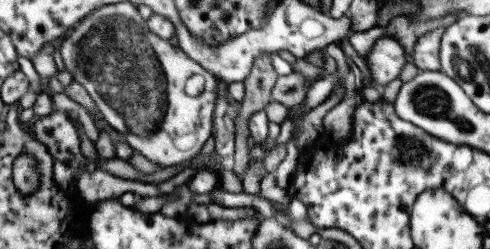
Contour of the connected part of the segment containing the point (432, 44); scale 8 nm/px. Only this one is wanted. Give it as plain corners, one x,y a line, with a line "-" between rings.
439,26
418,38
412,52
418,70
440,71
441,38
446,29
445,26

